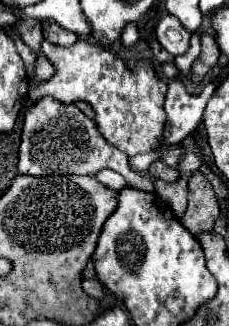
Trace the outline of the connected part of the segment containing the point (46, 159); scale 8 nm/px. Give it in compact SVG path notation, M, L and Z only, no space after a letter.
M46 95L44 99L38 99L34 105L28 107L24 115L24 131L22 131L22 143L20 143L20 161L18 171L24 175L90 175L94 177L98 171L110 167L118 171L130 187L142 189L142 191L154 191L154 183L150 177L142 177L140 173L132 171L128 165L126 155L112 147L110 143L100 135L96 121L90 119L86 113L82 113L74 103L60 103L58 99L52 99Z

